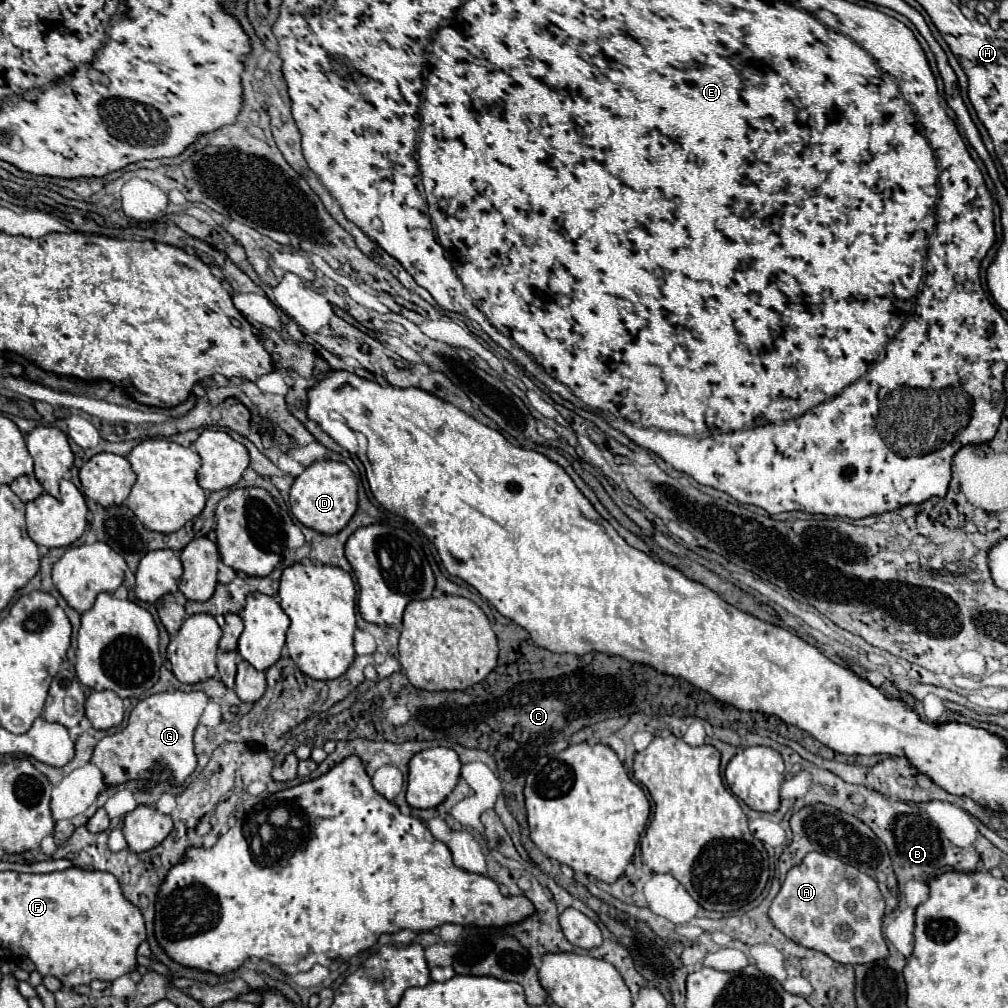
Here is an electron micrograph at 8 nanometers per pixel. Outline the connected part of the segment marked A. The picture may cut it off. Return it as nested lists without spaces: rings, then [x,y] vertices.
[[[817,851],[807,853],[807,857],[803,857],[803,861],[787,873],[787,877],[781,885],[781,891],[777,893],[777,897],[773,899],[773,903],[769,907],[771,923],[785,937],[795,941],[797,945],[825,953],[841,965],[871,963],[877,959],[885,959],[889,955],[887,943],[881,933],[883,913],[885,913],[885,903],[883,903],[881,891],[869,875],[861,873],[859,869],[855,869],[835,857],[829,857],[825,853],[817,853]]]

